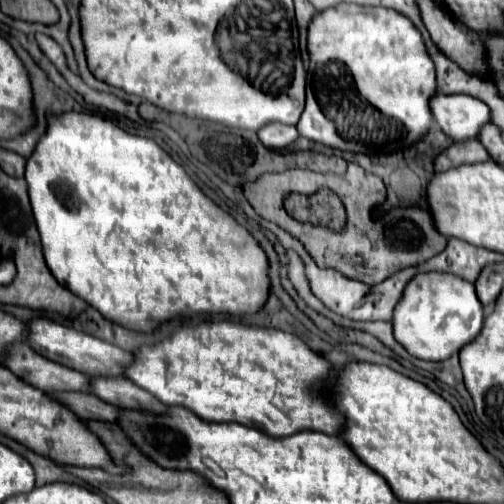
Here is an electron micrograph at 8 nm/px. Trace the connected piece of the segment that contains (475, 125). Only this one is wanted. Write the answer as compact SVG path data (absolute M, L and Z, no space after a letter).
M435 94L429 104L435 122L451 140L475 138L479 128L489 122L487 104L467 94Z

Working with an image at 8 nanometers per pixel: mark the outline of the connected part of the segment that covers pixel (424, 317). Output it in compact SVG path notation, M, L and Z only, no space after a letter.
M421 272L407 282L399 306L393 314L393 336L395 340L415 358L441 362L451 354L459 352L471 342L483 326L483 306L475 294L471 282L455 278L455 274Z

